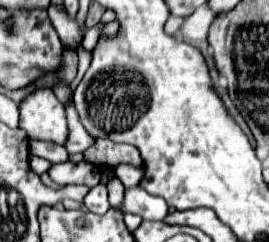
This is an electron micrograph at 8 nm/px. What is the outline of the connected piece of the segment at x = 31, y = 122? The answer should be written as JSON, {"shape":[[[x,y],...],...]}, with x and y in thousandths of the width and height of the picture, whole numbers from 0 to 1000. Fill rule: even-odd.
{"shape":[[[134,368],[74,426],[74,525],[112,574],[230,599],[253,558],[245,450],[186,368]]]}

